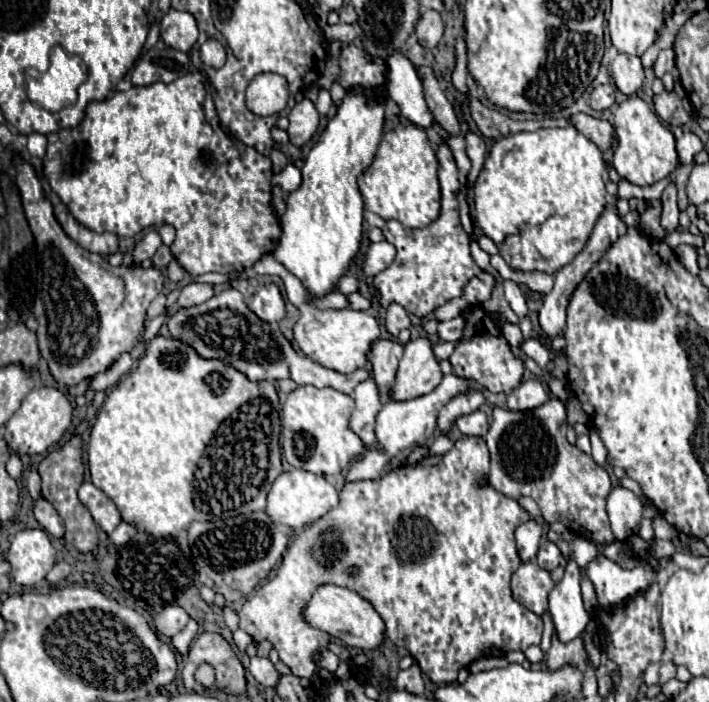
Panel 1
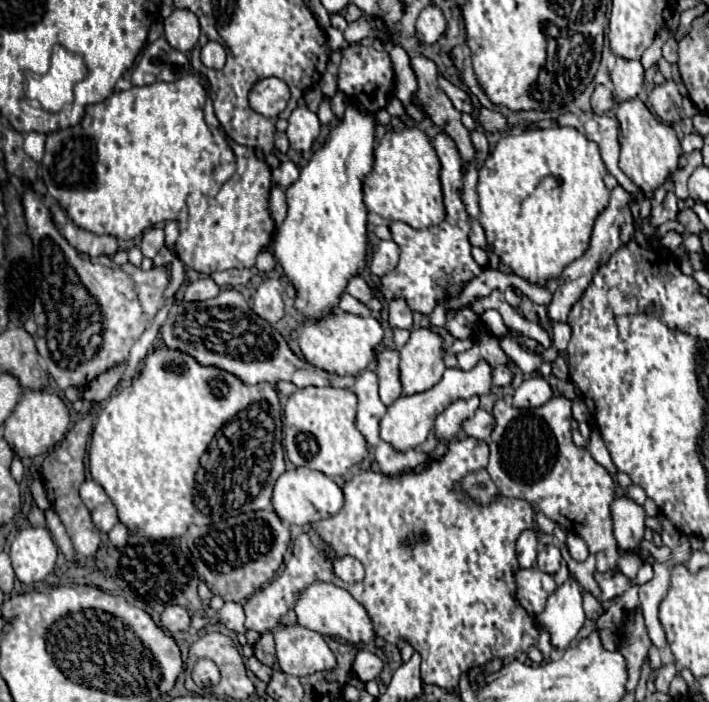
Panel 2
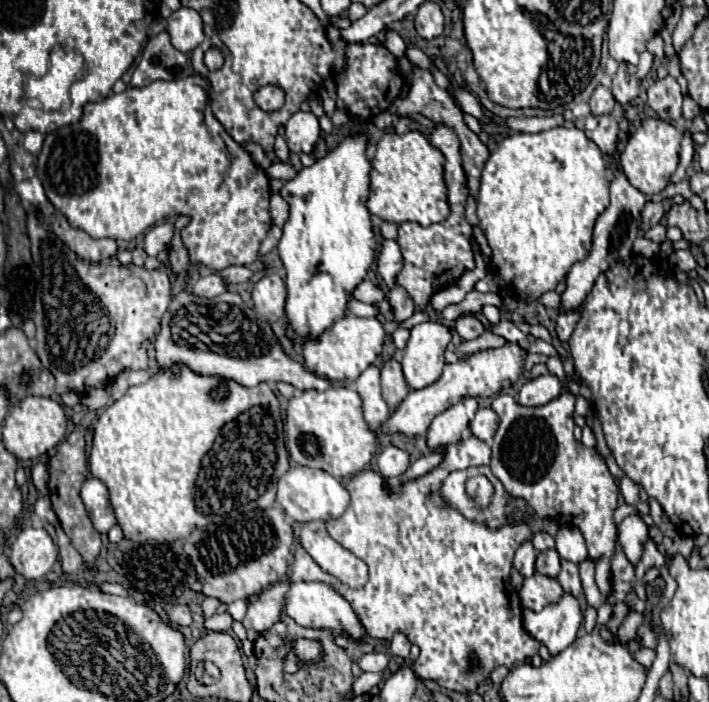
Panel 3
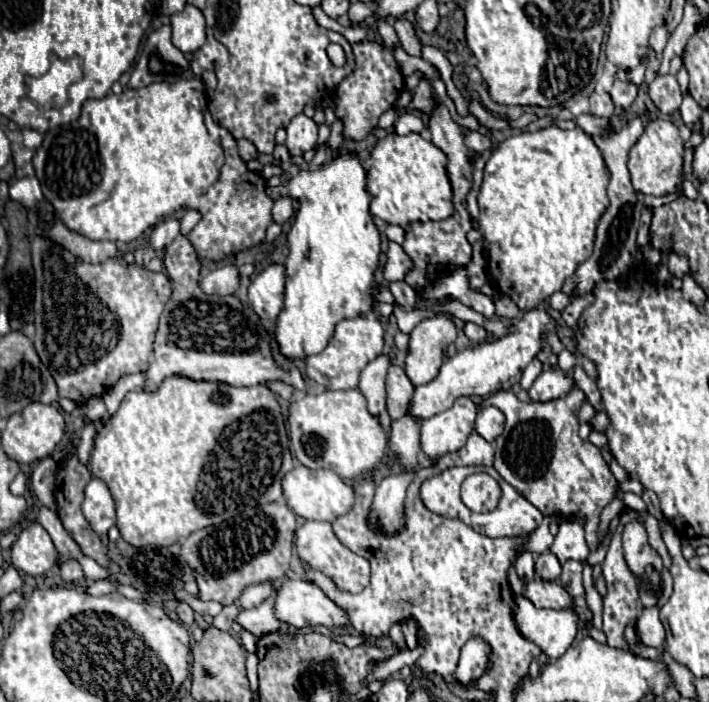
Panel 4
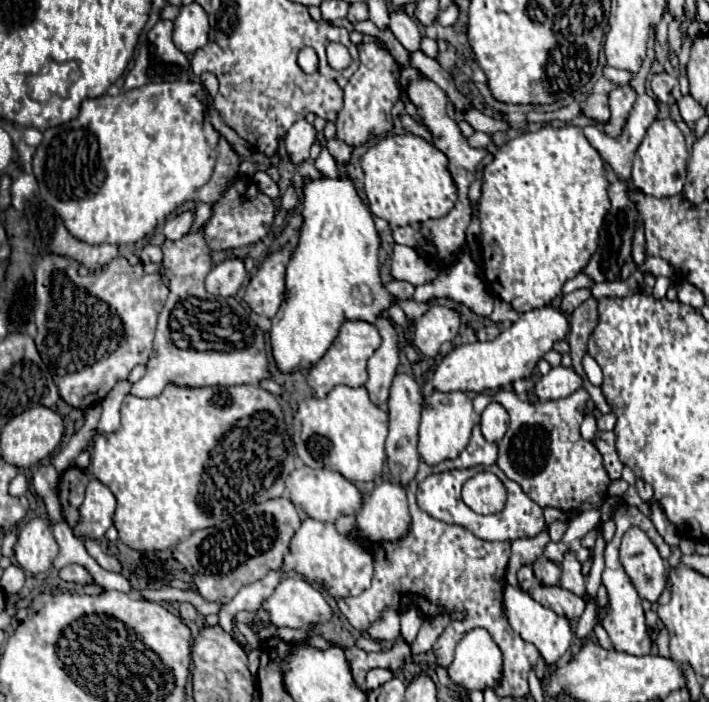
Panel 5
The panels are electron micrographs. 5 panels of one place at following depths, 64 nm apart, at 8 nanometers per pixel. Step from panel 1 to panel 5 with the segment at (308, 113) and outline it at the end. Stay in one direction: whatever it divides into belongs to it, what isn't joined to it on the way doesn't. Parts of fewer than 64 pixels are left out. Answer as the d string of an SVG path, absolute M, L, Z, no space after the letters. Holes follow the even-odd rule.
M306 118L296 120L290 126L288 136L286 136L286 152L288 152L290 160L294 164L300 164L300 162L308 160L310 146L312 146L314 140L316 140L316 128Z

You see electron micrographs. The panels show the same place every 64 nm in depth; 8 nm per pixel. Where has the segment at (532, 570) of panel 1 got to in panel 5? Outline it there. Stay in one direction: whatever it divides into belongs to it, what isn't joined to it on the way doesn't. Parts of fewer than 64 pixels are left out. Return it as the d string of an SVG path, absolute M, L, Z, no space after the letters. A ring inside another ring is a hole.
M536 586L530 590L530 596L540 602L544 608L554 610L558 616L566 616L572 622L578 622L578 618L584 612L584 600L580 596L574 596L572 592L564 590L562 586Z

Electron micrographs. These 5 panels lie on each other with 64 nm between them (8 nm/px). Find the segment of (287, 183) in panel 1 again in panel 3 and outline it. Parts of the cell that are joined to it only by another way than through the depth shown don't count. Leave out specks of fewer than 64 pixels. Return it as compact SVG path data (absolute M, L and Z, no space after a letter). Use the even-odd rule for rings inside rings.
M274 162L274 164L266 170L266 174L268 174L270 178L278 178L278 180L288 182L288 180L292 180L292 178L296 176L296 170L294 170L294 166L288 164L288 162Z

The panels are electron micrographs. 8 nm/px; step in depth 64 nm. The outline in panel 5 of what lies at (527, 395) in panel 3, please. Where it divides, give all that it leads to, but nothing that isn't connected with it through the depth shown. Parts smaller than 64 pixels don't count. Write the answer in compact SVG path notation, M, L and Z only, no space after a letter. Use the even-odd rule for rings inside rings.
M552 368L546 376L534 384L534 394L538 400L558 400L576 392L582 386L580 376L572 368Z

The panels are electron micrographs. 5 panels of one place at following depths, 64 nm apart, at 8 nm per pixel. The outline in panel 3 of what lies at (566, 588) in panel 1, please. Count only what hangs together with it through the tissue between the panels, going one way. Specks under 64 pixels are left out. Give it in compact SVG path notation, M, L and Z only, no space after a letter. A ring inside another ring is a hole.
M564 592L558 602L544 606L538 614L530 614L524 610L524 628L546 648L550 654L560 654L560 650L568 648L578 634L582 624L582 608L574 594Z

